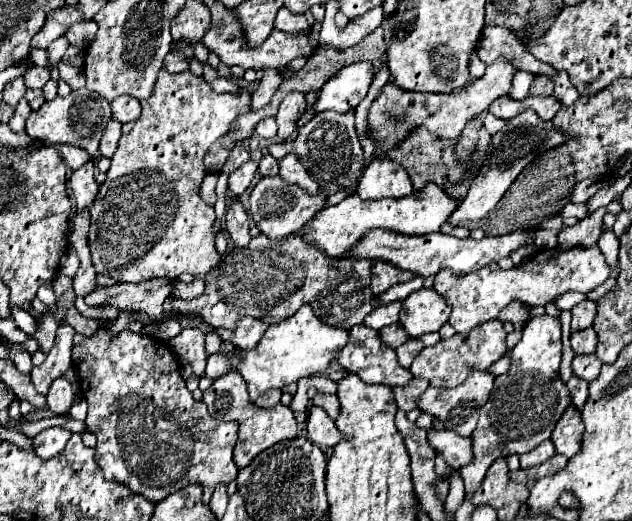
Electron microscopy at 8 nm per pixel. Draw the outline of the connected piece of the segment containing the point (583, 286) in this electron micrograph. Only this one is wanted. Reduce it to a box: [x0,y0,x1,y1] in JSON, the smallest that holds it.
[434,245,612,333]

